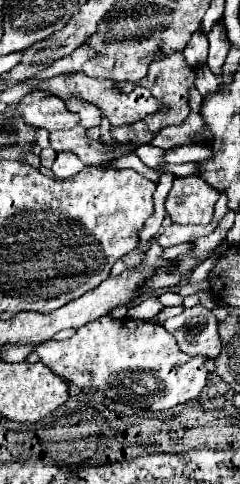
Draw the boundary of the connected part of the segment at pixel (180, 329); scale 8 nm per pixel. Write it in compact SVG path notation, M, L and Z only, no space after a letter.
M196 305L167 319L163 326L176 337L180 351L186 355L206 355L214 359L220 353L216 323L218 319L210 309Z

